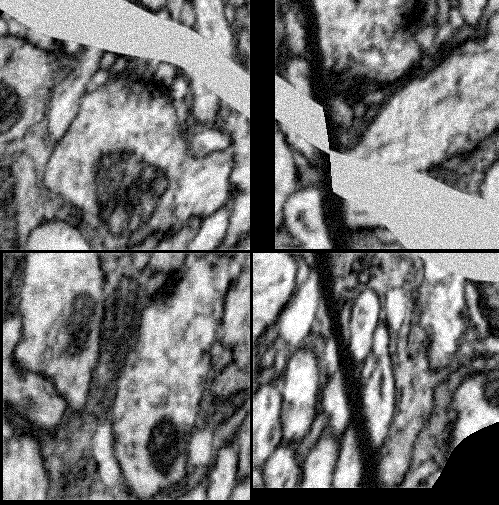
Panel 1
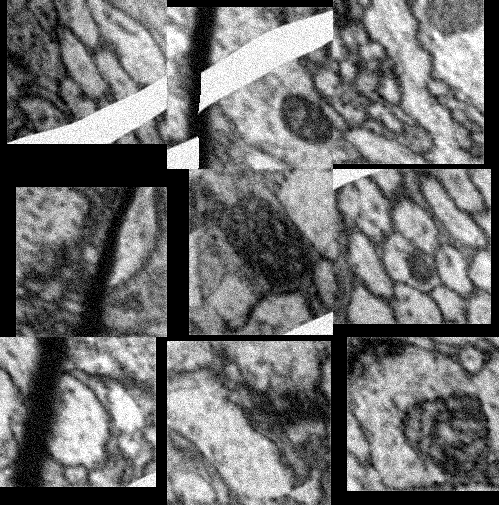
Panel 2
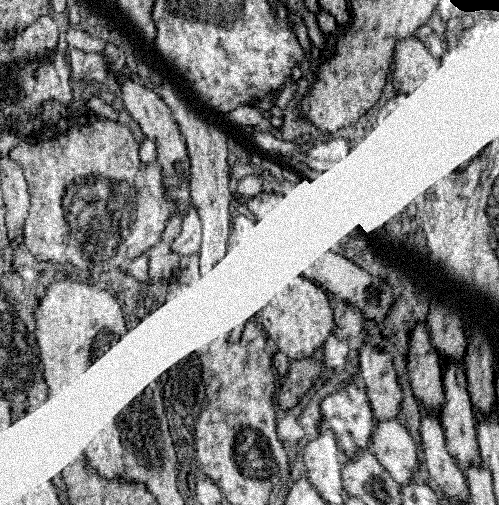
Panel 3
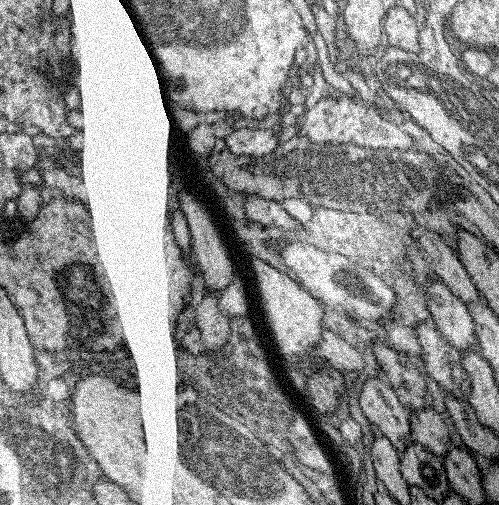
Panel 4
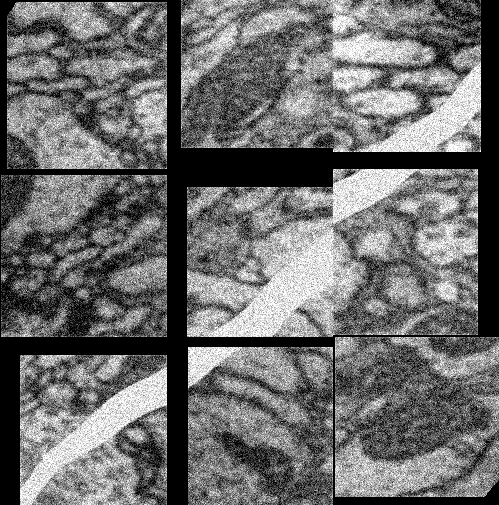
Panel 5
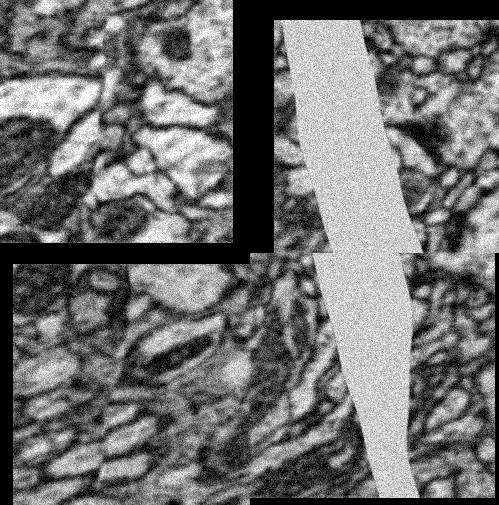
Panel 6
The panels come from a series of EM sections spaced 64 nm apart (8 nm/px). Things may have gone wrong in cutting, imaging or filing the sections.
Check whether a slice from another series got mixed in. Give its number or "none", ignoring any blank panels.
none

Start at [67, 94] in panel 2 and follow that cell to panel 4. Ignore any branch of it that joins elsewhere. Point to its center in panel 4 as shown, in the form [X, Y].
[443, 362]

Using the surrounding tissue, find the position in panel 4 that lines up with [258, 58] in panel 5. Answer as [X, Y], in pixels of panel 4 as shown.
[400, 177]

